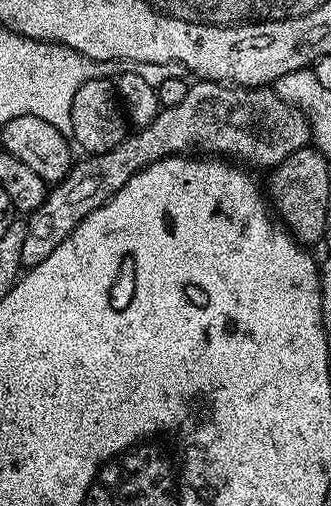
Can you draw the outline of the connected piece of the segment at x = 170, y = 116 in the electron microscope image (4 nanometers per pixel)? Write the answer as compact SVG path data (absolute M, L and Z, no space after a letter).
M198 80L190 85L184 100L180 104L172 104L159 109L158 117L146 126L139 126L133 132L127 133L126 139L116 148L103 154L92 154L83 157L83 162L75 161L66 178L62 182L53 183L52 189L47 193L44 204L40 208L29 211L24 225L24 248L22 249L23 267L29 268L40 264L40 260L48 260L48 256L87 218L96 208L105 206L111 198L136 176L148 164L156 164L165 158L175 156L217 156L223 160L233 160L247 167L266 166L273 168L288 160L300 148L311 145L312 131L310 121L297 106L289 106L284 99L272 88L264 86L231 86L224 82Z

